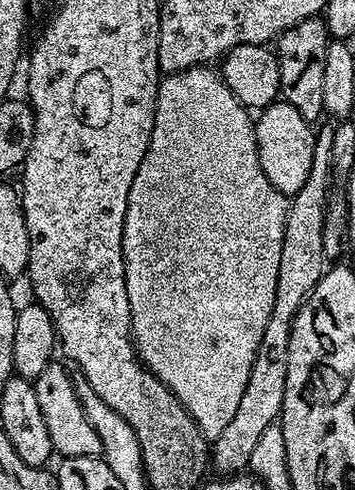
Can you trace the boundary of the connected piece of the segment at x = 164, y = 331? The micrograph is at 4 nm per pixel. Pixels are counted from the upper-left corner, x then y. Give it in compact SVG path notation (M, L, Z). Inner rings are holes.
M192 68L178 71L174 76L167 76L159 83L159 100L157 103L157 117L153 124L151 143L145 152L145 160L141 160L141 168L137 168L137 176L133 188L129 188L129 204L125 212L125 224L123 225L123 259L125 260L125 288L129 292L129 308L131 309L131 337L135 344L135 353L138 354L140 362L147 367L151 373L156 374L160 380L177 396L177 400L187 409L189 416L199 426L203 437L213 440L222 432L227 424L233 420L233 414L237 412L237 406L241 404L241 396L245 393L245 384L249 384L249 372L253 368L253 356L257 356L257 344L261 344L261 336L265 332L265 324L269 324L269 312L271 311L271 300L277 292L277 272L279 271L279 246L285 240L285 220L287 219L287 207L289 198L286 193L269 184L269 176L261 168L261 160L255 155L257 140L255 139L255 123L247 122L248 111L240 107L237 96L233 96L230 88L223 84L222 73L211 71L211 68Z

